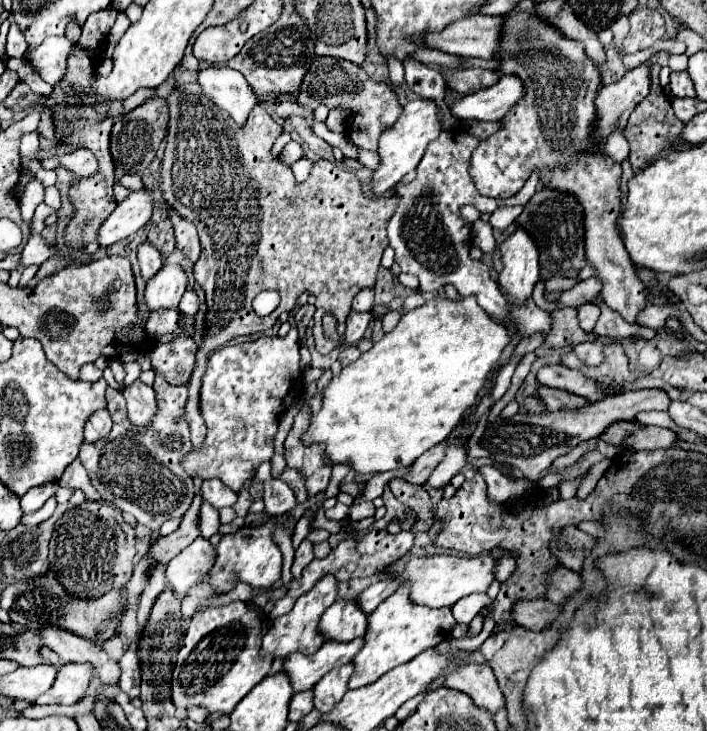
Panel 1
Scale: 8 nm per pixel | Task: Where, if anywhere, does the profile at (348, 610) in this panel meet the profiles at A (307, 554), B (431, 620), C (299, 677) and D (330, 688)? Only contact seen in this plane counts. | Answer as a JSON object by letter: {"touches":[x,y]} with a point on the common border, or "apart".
{"A":"apart","B":{"touches":[367,624]},"C":{"touches":[344,641]},"D":"apart"}

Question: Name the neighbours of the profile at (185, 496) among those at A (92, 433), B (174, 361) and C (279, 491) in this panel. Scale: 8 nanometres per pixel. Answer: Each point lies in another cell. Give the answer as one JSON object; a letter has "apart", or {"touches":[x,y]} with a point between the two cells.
{"A":{"touches":[108,432]},"B":{"touches":[169,382]},"C":"apart"}

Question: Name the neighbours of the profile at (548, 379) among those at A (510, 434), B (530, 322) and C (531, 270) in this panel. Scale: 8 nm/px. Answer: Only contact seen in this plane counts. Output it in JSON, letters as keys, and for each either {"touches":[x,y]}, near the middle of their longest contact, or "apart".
{"A":{"touches":[601,398]},"B":"apart","C":"apart"}

